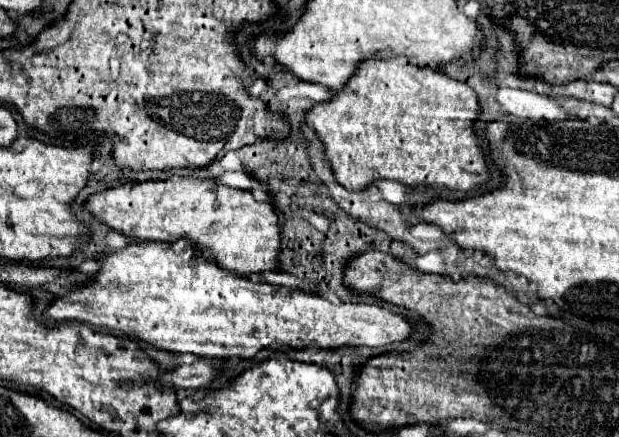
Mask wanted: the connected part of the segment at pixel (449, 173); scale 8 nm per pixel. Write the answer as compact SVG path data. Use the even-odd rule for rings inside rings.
M388 58L388 60L366 60L364 64L360 64L360 68L356 70L356 74L352 76L352 80L348 80L348 84L336 92L336 96L330 100L330 102L324 102L324 104L316 104L310 112L306 112L306 122L314 126L314 130L318 132L318 136L322 138L324 146L326 146L326 156L332 164L332 170L334 170L334 176L336 180L346 188L346 190L360 190L360 188L368 188L370 184L374 184L376 180L396 180L396 182L402 182L406 186L432 186L432 188L450 188L450 190L472 190L476 186L482 186L490 180L490 174L488 174L488 166L486 166L486 158L484 158L484 150L474 134L474 122L478 120L478 112L480 112L480 104L478 104L478 96L476 92L442 74L442 72L434 72L432 68L420 68L412 62L408 62L408 58Z

